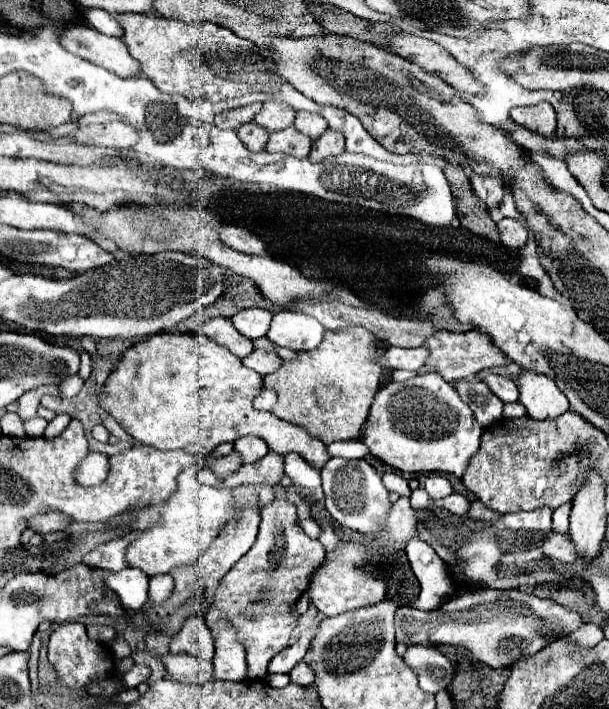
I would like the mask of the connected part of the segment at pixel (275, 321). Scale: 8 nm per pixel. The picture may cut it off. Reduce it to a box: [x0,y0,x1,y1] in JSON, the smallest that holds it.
[266,310,324,352]

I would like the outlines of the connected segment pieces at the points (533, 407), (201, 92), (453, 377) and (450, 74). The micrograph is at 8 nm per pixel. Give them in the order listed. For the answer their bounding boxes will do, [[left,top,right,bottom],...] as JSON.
[[516,370,568,420],[116,14,276,102],[426,330,508,382],[388,34,482,94]]

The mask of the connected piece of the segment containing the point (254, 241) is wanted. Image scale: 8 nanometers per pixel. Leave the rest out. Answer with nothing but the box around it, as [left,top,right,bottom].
[220,224,268,256]

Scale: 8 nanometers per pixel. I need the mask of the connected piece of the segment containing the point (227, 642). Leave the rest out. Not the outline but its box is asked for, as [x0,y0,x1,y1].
[214,622,246,682]

